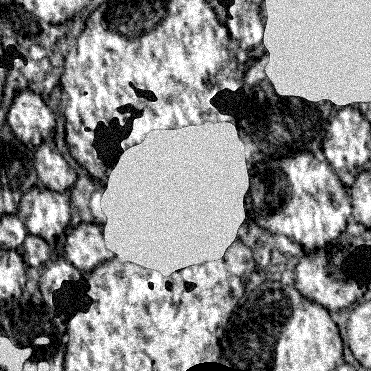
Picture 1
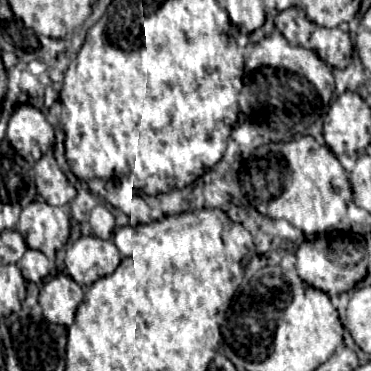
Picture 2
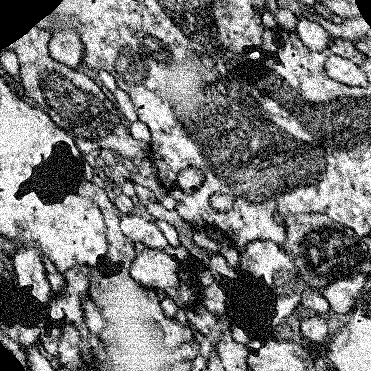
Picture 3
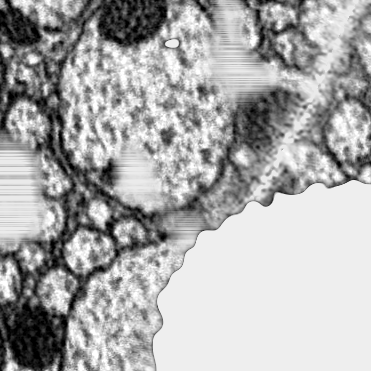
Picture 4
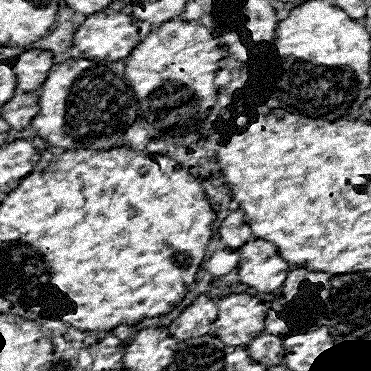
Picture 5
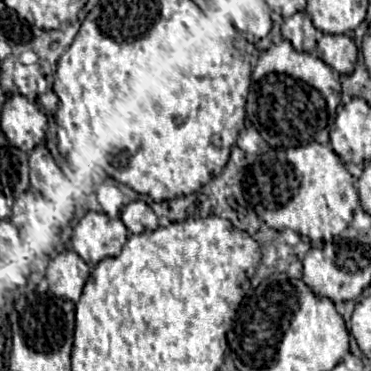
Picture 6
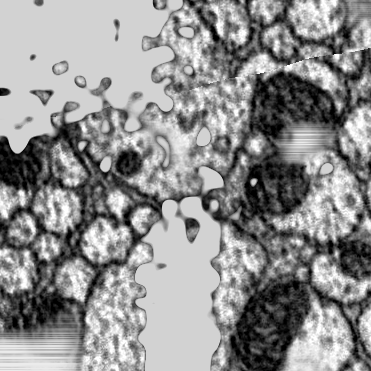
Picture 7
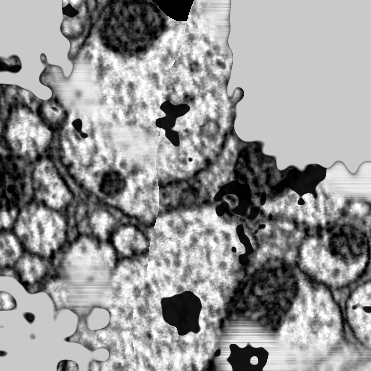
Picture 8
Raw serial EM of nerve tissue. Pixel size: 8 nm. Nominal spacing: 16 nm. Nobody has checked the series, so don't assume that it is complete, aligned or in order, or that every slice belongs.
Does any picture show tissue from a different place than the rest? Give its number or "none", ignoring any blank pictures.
3

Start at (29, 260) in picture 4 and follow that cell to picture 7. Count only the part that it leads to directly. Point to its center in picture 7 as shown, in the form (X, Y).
(49, 249)

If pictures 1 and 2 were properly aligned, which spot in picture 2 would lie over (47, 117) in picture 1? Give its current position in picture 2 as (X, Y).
(47, 132)

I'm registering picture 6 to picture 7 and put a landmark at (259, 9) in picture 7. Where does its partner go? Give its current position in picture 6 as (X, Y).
(279, 0)

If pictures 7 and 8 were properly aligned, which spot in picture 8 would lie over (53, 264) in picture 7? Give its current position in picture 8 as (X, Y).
(36, 285)

